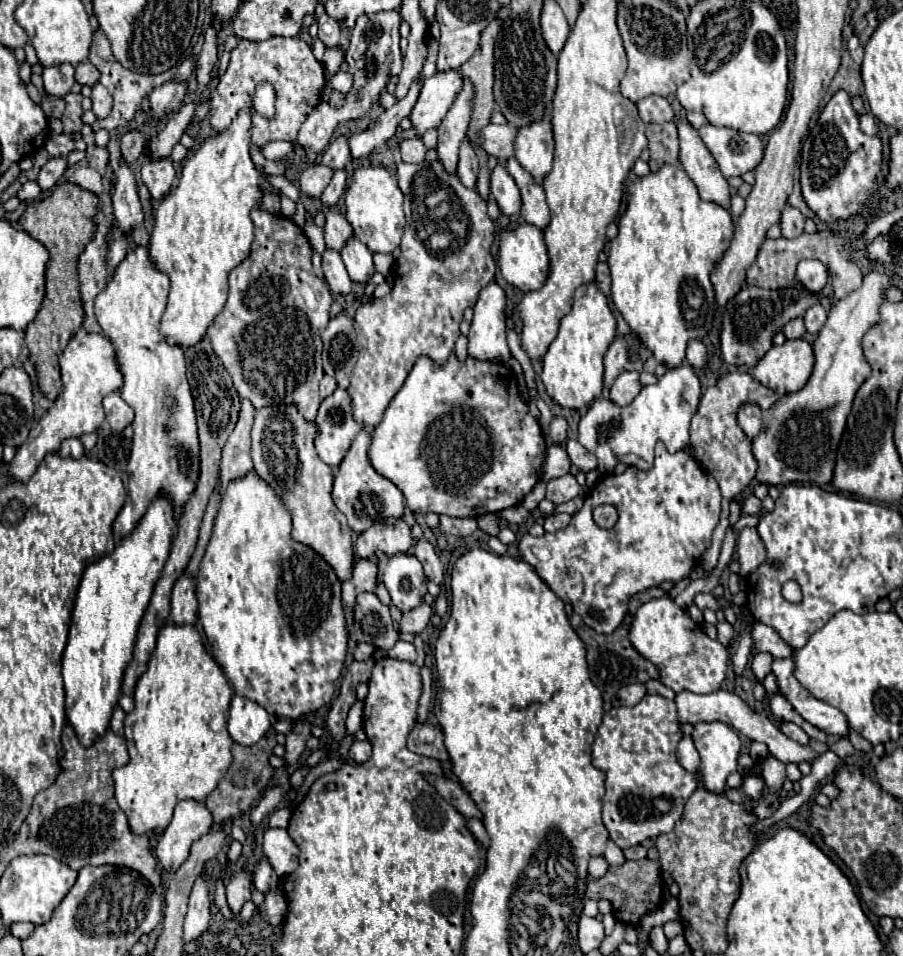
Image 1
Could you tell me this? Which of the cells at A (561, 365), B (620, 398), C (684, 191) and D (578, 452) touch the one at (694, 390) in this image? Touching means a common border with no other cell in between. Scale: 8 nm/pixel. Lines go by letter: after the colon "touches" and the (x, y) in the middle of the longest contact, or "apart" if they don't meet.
A: touches (592, 401)
B: touches (623, 405)
C: touches (677, 366)
D: touches (589, 451)

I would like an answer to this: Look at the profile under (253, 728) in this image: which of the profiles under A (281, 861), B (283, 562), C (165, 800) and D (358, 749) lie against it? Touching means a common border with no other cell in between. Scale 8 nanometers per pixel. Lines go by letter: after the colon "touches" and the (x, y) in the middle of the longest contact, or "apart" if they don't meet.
A: apart
B: touches (256, 702)
C: touches (227, 720)
D: apart

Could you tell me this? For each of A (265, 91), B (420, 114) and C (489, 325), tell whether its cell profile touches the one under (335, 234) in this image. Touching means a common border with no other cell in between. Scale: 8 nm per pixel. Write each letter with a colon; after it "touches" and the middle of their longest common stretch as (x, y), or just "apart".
A: apart
B: apart
C: apart

